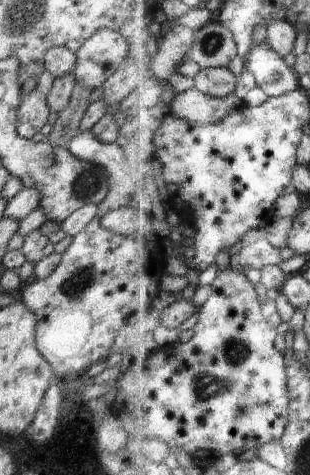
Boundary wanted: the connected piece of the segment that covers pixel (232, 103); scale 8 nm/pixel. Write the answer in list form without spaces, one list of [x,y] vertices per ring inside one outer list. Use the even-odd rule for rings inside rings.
[[[199,90],[183,92],[181,96],[170,96],[168,112],[181,118],[187,118],[191,122],[201,124],[221,124],[233,110],[237,110],[243,104],[243,100],[237,94],[231,94],[227,98],[213,98]],[[175,100],[175,104],[173,104]]]

